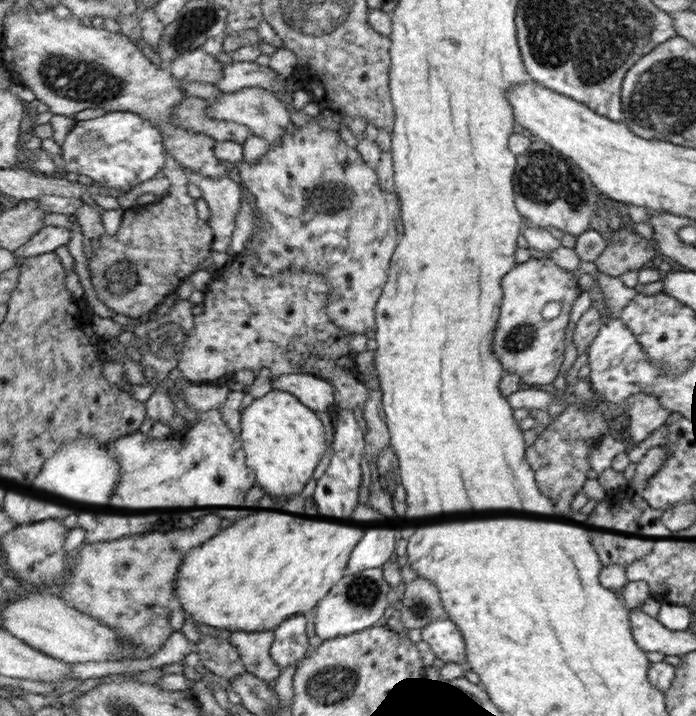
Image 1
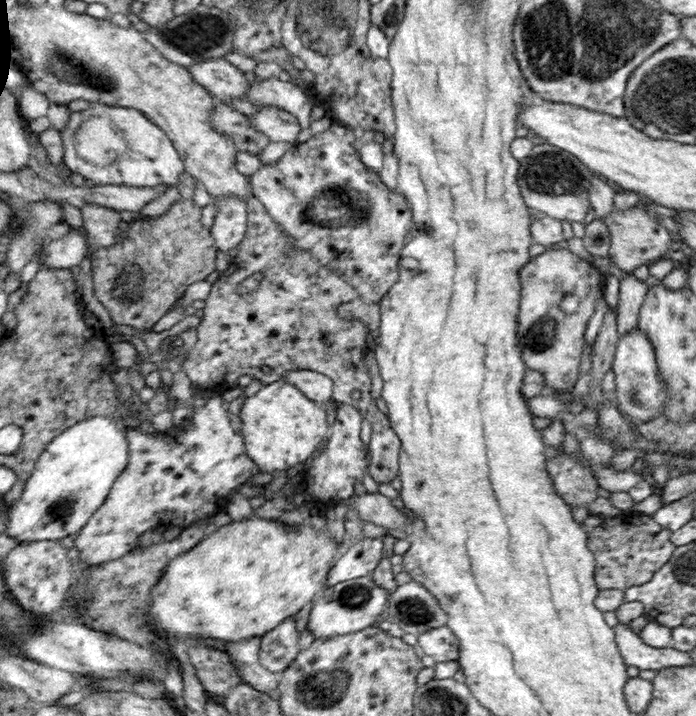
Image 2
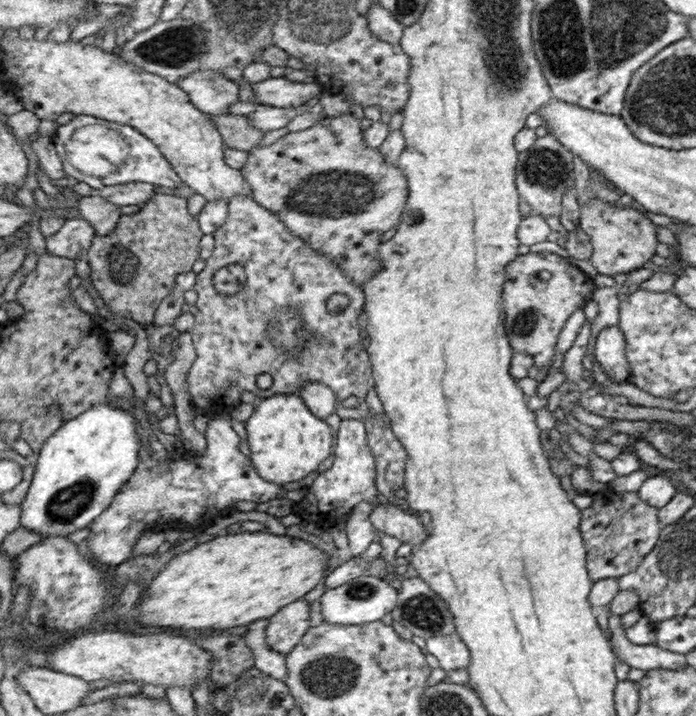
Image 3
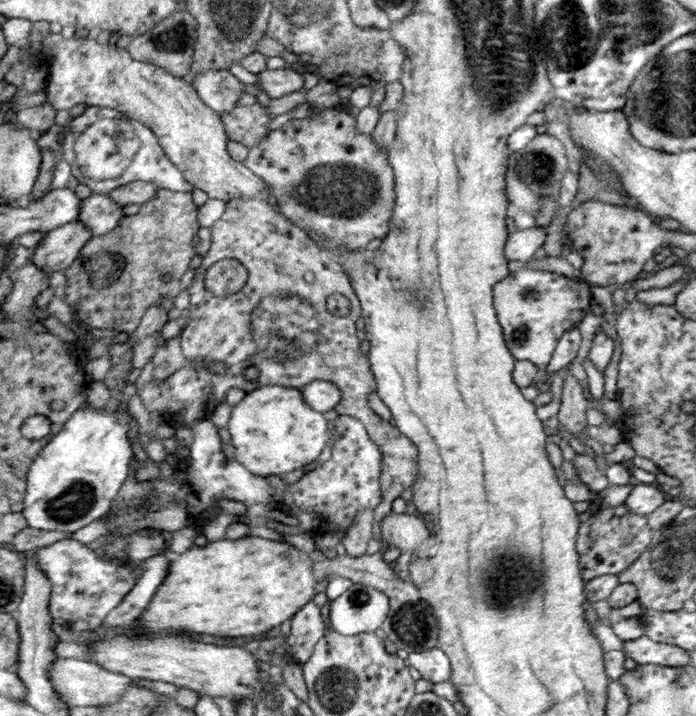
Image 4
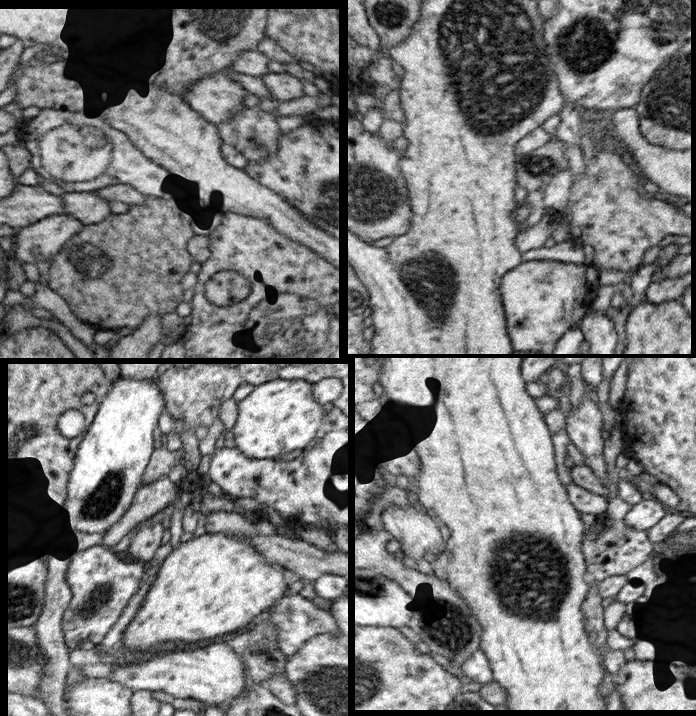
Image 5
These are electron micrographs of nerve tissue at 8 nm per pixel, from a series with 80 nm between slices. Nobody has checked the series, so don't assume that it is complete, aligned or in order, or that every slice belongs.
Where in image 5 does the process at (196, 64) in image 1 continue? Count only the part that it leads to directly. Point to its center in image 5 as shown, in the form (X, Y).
(217, 97)

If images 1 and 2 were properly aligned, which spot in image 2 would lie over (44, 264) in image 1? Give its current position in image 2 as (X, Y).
(56, 282)

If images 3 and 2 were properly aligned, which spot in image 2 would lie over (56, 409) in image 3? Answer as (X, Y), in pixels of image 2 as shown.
(51, 418)

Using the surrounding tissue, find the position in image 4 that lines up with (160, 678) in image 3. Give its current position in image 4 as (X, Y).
(191, 677)

